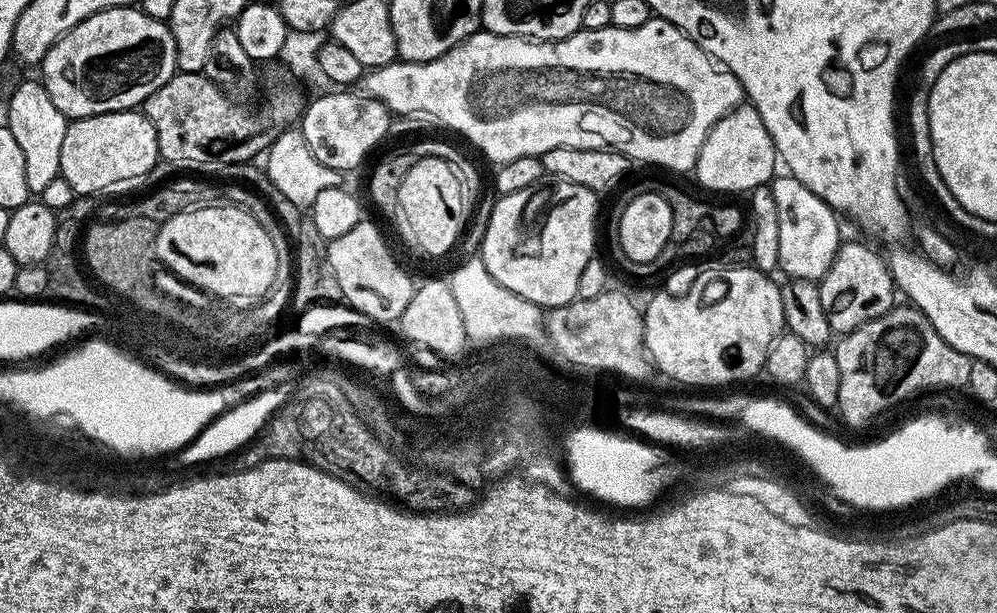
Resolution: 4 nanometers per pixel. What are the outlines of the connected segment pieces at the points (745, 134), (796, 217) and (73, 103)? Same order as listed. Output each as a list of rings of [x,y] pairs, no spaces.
[[[741,103],[739,108],[726,113],[708,132],[706,142],[698,154],[694,177],[712,192],[751,193],[753,188],[765,187],[777,175],[776,147],[758,114],[751,104]]]
[[[780,174],[771,181],[774,207],[778,209],[778,258],[779,271],[793,280],[802,279],[819,282],[830,270],[836,252],[842,243],[837,213],[814,190],[806,190],[798,178]]]
[[[139,7],[108,8],[78,22],[78,26],[55,40],[46,54],[42,71],[42,83],[50,94],[50,102],[54,102],[54,106],[72,120],[107,112],[136,110],[146,98],[150,98],[150,94],[154,94],[154,90],[158,90],[158,86],[166,86],[166,82],[176,75],[174,34],[165,21],[150,18]]]

